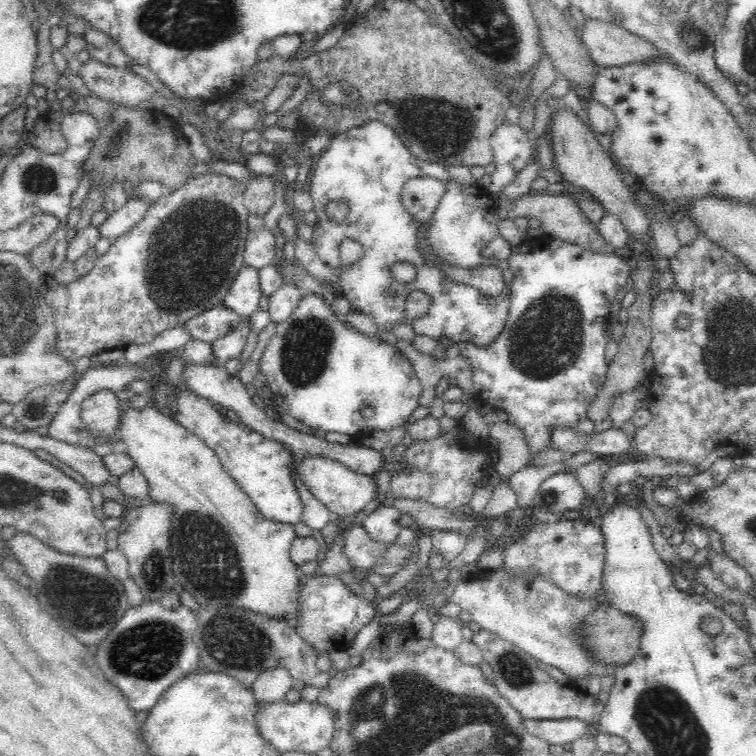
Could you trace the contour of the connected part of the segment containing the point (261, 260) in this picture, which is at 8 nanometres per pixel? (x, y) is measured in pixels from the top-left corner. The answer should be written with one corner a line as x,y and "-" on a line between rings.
268,227
249,232
244,252
244,268
260,270
272,264
276,255
274,236

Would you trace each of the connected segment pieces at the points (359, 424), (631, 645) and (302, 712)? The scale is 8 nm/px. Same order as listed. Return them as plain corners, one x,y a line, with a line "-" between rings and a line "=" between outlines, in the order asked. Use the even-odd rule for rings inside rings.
314,293
303,295
290,318
277,324
274,336
270,338
270,342
264,348
264,352
262,352
259,370
266,376
268,388
272,394
271,397
274,398
274,405
276,405
278,410
290,414
292,418
299,420
310,428
316,429
318,432
339,432
340,434
350,434
352,437
368,434
373,430
390,431
396,428
396,426
402,425
403,420
407,420
410,414
416,410
420,394
422,393
422,387
418,377
416,377
412,363
396,346
390,345
388,342
378,342
376,339
370,339
353,327
350,327
349,324
344,325
344,322
340,321
336,312
332,311
328,305
324,305
324,299
320,299
320,296
=
602,600
600,608
590,615
590,618
586,618
586,645
588,645
589,652
592,652
598,661
612,667
626,666
634,660
634,656
638,654
640,642
642,642
642,634
644,634
642,621
607,606
=
300,699
294,704
283,700
272,704
259,703
257,724
260,735
281,753
296,751
318,755
320,750
327,749
334,738
334,715
318,701
308,702

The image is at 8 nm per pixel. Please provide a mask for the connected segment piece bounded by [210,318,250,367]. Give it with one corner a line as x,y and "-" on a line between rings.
244,318
234,330
228,331
224,336
213,340
210,343
212,353
212,365
224,366
228,360
238,358
242,348
246,346
246,338
250,334
250,323

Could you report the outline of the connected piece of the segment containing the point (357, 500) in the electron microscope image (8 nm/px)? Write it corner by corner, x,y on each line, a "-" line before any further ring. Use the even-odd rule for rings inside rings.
318,456
306,457
299,459
297,468
302,483
310,490
314,498
330,510
333,517
355,515
366,506
384,498
377,490
375,476
355,473
348,470
344,463
334,461
334,459

